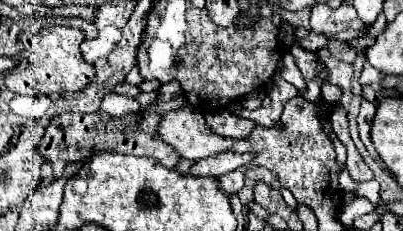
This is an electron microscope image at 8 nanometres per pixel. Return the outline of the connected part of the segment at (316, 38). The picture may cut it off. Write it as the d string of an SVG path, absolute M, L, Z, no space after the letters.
M310 32L307 37L300 41L300 45L310 51L318 51L323 48L327 43L324 35L319 35L314 32Z

